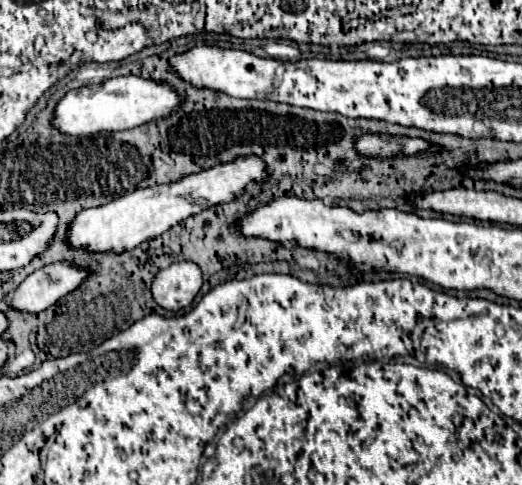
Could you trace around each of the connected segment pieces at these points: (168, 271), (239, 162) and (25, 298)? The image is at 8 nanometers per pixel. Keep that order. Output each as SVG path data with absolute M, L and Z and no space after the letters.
M174 262L160 270L152 282L152 296L166 310L180 310L194 302L202 288L202 270L194 262Z
M250 154L220 162L212 168L202 168L200 172L182 176L178 182L140 188L116 198L116 202L108 202L108 206L82 210L68 230L68 242L74 248L88 248L94 252L124 252L140 246L144 240L160 236L188 216L240 198L248 184L264 182L268 176L270 172L264 158Z
M54 262L44 268L34 270L18 288L12 298L12 306L24 312L38 314L58 300L74 292L86 278L90 270L84 266L74 266L70 262Z

